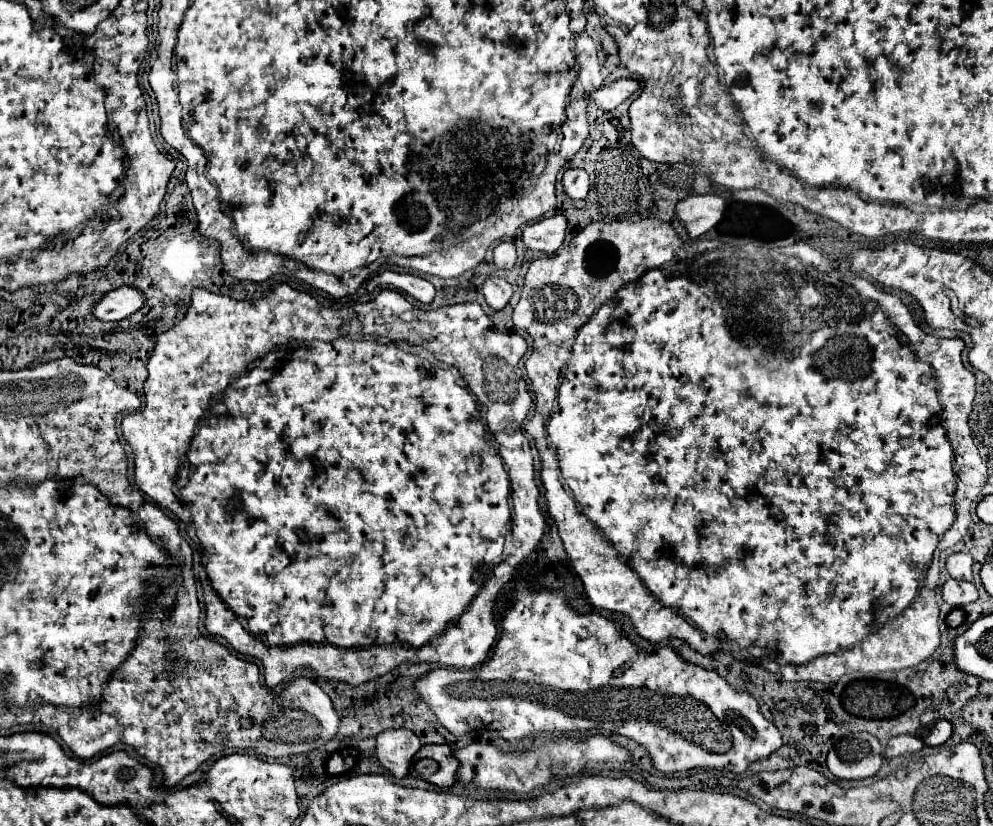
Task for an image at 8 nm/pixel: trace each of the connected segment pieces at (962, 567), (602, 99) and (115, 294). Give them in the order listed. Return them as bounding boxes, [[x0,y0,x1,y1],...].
[[945,552,973,580],[591,78,639,112],[93,286,145,322]]

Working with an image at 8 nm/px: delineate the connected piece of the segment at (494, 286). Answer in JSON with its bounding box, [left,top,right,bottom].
[483,278,513,310]

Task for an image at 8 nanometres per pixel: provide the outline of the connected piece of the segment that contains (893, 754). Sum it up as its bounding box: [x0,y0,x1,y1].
[885,736,923,758]

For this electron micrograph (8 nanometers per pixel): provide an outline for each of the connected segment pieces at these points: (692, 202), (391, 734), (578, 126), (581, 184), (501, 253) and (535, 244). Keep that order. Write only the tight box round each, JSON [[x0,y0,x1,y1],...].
[[677,194,725,238],[377,728,419,778],[559,100,589,162],[563,170,589,200],[493,242,515,270],[523,214,567,254]]

